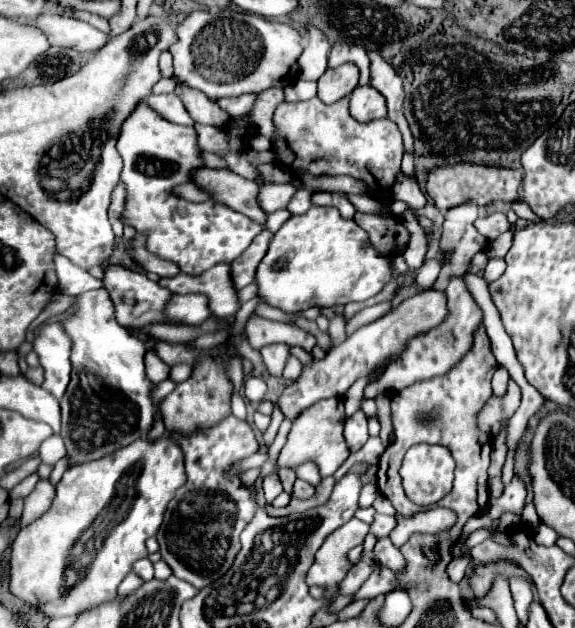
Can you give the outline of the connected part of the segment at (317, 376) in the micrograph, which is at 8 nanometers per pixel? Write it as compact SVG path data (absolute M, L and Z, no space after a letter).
M428 288L428 290L422 290L422 292L406 298L404 302L394 306L388 314L378 318L376 322L362 326L350 338L346 338L346 342L342 342L340 346L334 346L322 360L312 358L312 362L304 366L300 378L284 388L284 392L278 400L280 412L284 414L286 420L294 422L306 408L310 408L310 404L316 404L322 398L344 396L346 390L358 378L366 378L366 376L380 378L384 374L386 366L390 362L394 362L406 350L406 346L412 338L426 334L432 328L440 326L448 318L448 314L450 312L448 312L446 292Z

